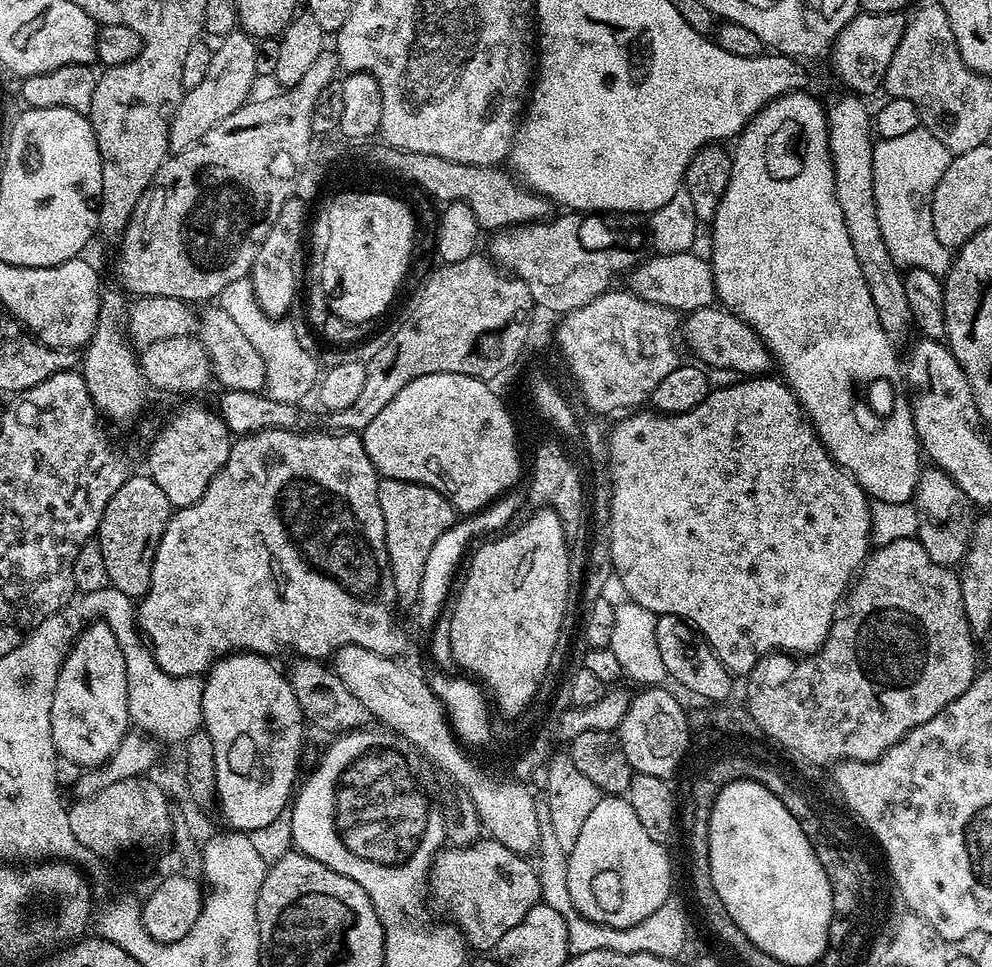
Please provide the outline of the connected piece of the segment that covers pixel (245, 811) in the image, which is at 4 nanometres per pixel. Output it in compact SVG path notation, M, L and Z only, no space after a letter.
M233 651L220 657L203 677L202 728L210 734L210 742L214 742L216 800L225 822L237 828L240 834L256 834L259 828L270 827L283 812L285 815L298 784L296 771L300 768L300 747L304 744L306 719L300 711L289 677L280 673L272 663L269 657L256 652Z

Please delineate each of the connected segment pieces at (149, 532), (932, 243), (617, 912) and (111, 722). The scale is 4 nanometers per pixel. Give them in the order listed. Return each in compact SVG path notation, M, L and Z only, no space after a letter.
M147 474L129 475L128 480L122 486L122 490L118 490L118 494L114 494L114 498L110 498L110 506L106 506L106 514L102 514L98 541L102 550L103 561L106 562L106 571L109 574L108 583L111 587L133 598L143 598L147 594L150 590L156 551L162 542L162 534L166 530L173 511L170 498L166 498L166 494L162 494L158 482L154 482L152 477Z
M921 126L910 130L910 134L902 134L902 138L877 139L872 145L872 157L872 189L886 250L905 269L930 270L930 274L943 277L952 268L954 252L942 246L934 234L932 195L942 174L946 174L950 159L946 146Z
M601 795L598 806L594 806L594 811L582 825L578 842L574 842L574 850L567 853L569 888L574 906L586 919L608 927L626 928L649 918L674 892L672 860L668 857L668 850L646 834L642 822L638 822L638 814L634 814L634 806L630 806L627 798L623 795Z
M92 622L72 642L68 657L56 679L56 689L50 706L50 730L57 753L81 769L97 769L118 750L119 743L130 731L128 718L128 683L126 682L126 658L114 630L103 622Z

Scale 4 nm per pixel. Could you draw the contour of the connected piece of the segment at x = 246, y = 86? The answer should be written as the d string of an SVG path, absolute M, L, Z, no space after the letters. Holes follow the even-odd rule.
M231 34L223 37L215 45L210 58L210 70L206 70L206 78L198 82L198 86L187 89L180 103L181 110L177 112L168 131L168 151L175 154L194 146L222 118L226 118L251 97L251 90L256 82L256 65L260 57L256 50L257 41L247 34ZM240 35L240 36L238 36ZM187 108L196 108L196 112L187 112Z

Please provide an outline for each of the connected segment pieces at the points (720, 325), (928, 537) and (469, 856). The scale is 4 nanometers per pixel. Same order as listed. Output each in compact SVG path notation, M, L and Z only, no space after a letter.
M720 306L694 309L687 313L682 320L682 340L688 343L689 350L697 356L693 357L709 369L725 368L728 372L741 372L741 377L755 378L765 375L769 371L768 367L771 369L774 364L764 339L749 324Z
M928 466L921 471L914 505L921 517L916 535L920 545L939 565L959 565L968 553L976 521L976 508L969 496L940 468Z
M489 836L481 837L479 840L475 841L475 843L468 846L451 845L441 849L440 852L437 853L437 862L433 865L433 871L430 876L432 892L434 890L434 894L438 898L439 904L444 906L450 912L451 916L449 917L463 933L465 941L475 951L476 949L488 951L495 949L497 942L501 940L503 934L506 934L506 931L510 930L511 927L518 926L518 924L522 922L522 918L529 913L530 909L541 901L541 884L539 882L537 869L531 863L529 865L525 860L527 859L521 853L510 850L509 847L503 846L503 844Z

